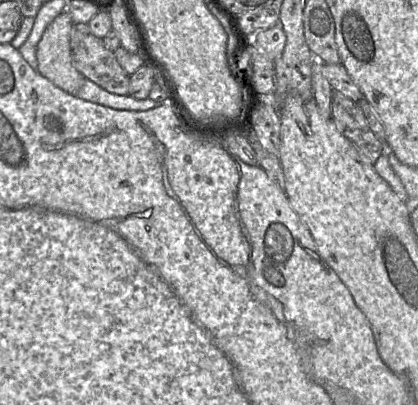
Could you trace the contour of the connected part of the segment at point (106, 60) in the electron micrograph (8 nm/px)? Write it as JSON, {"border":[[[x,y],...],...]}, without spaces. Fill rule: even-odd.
{"border":[[[73,24],[70,31],[71,62],[86,79],[94,82],[109,93],[129,95],[129,75],[118,63],[114,52],[108,50],[103,39],[95,36],[88,24]]]}

